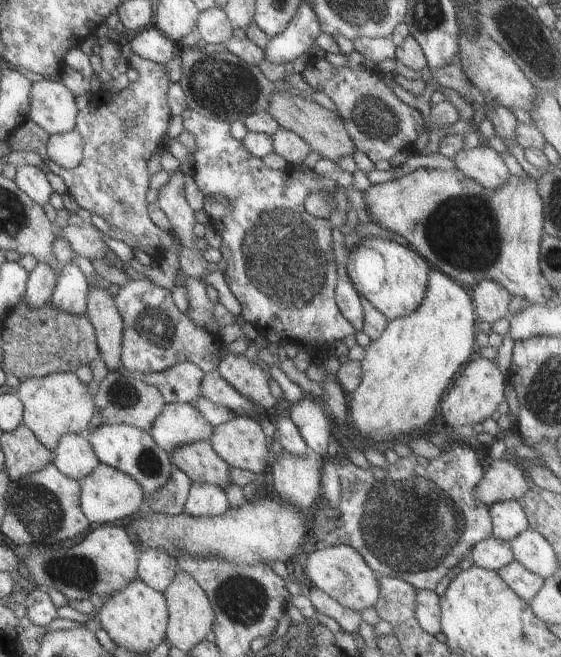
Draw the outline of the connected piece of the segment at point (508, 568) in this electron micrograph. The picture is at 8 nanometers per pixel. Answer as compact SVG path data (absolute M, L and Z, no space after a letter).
M515 561L505 564L496 571L503 584L522 600L529 601L531 596L541 588L543 579L531 572L528 572Z

